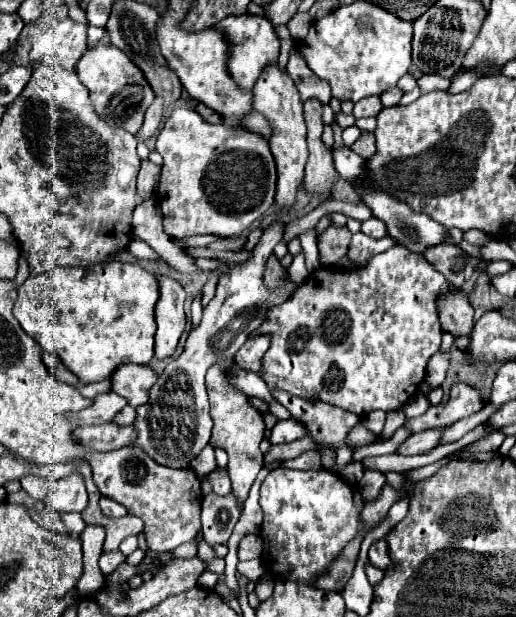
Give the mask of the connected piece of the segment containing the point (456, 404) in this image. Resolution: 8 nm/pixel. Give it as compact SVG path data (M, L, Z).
M454 383L450 387L450 397L446 403L430 407L424 415L406 421L406 425L412 429L412 433L426 429L442 429L460 421L462 417L470 417L472 413L478 413L482 407L484 403L478 389L474 389L468 383Z

